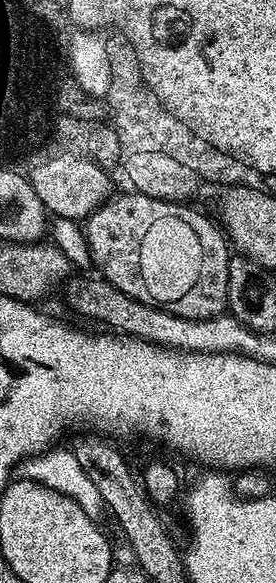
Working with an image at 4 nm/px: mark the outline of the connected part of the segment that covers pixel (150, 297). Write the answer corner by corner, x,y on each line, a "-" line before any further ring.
133,190
113,195
83,221
91,263
99,275
118,290
138,298
138,302
173,312
191,320
208,320
225,311
227,300
227,264
230,244
225,233
211,224
203,211
184,203
147,197

